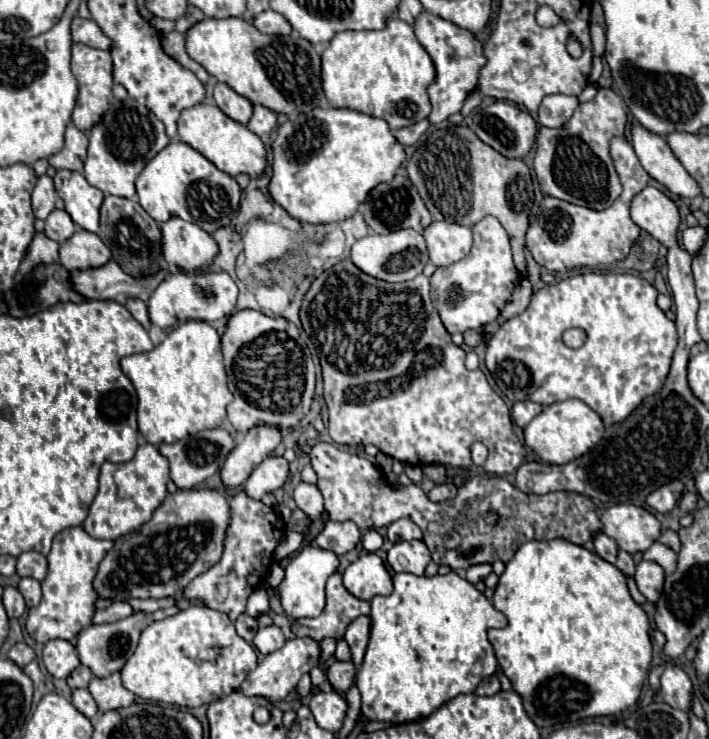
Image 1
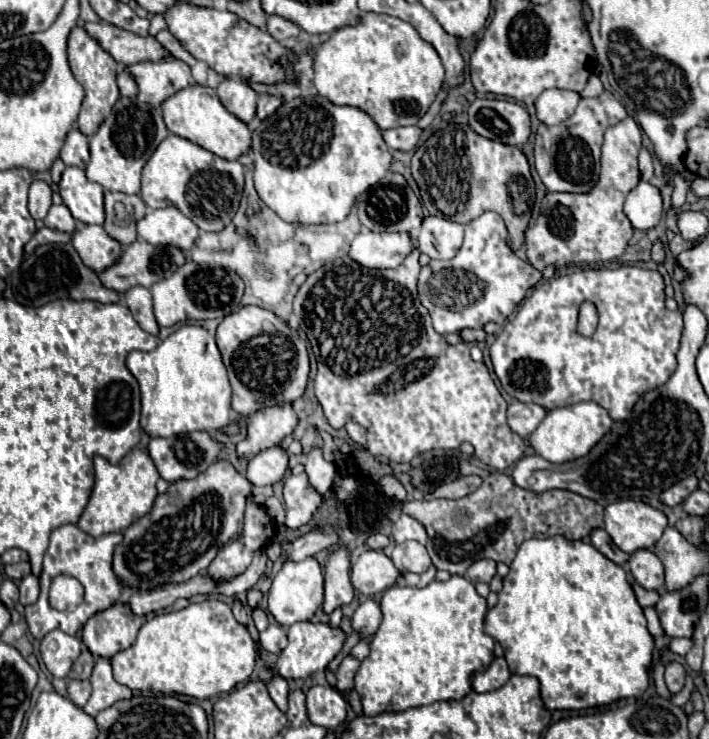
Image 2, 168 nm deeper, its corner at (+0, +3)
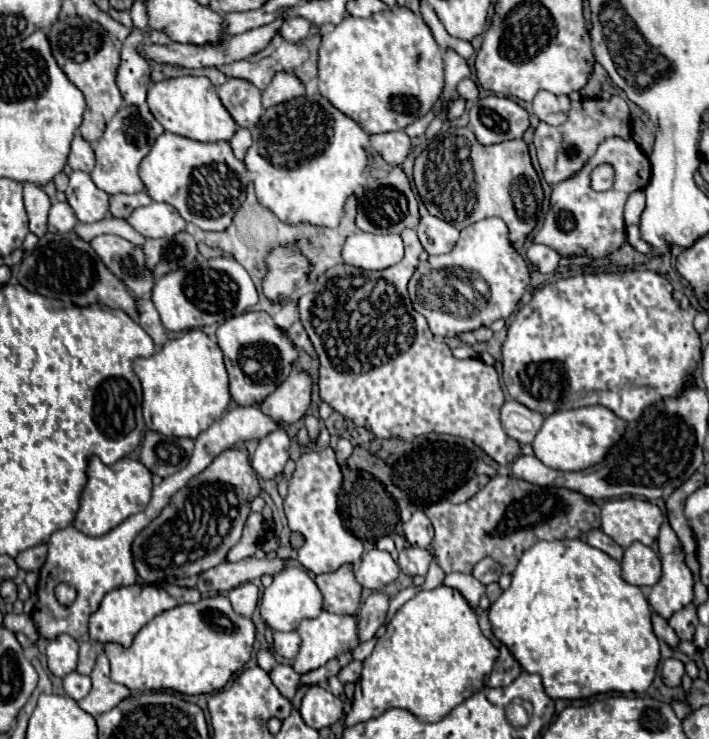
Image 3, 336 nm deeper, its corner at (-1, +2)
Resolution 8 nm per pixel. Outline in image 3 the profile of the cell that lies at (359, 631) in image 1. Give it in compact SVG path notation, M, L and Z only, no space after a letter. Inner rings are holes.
M372 592L362 602L358 612L358 634L362 642L370 640L376 634L376 630L386 622L388 602L390 602L390 596L384 592Z

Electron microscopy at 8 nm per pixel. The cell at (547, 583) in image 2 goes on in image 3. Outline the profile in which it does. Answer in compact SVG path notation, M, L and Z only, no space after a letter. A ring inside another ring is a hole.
M582 540L536 542L520 558L510 588L488 610L494 636L510 648L526 672L542 676L544 690L554 700L578 700L606 692L646 692L660 660L660 646L650 616L652 612L642 590L620 578L620 564Z

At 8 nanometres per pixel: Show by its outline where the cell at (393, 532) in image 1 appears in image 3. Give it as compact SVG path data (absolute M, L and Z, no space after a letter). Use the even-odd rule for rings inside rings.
M418 510L410 522L404 524L404 534L406 534L406 540L412 544L412 546L420 546L420 548L428 548L432 538L434 538L434 528L428 520L428 516L424 514L424 510Z

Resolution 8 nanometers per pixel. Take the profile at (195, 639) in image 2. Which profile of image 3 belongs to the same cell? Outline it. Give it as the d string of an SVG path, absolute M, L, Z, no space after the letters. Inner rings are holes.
M226 596L202 598L196 604L180 604L150 620L134 638L132 646L124 648L116 642L104 644L104 652L110 660L110 678L130 690L176 690L182 694L208 694L222 690L232 674L242 668L252 654L254 624L250 618L232 610Z

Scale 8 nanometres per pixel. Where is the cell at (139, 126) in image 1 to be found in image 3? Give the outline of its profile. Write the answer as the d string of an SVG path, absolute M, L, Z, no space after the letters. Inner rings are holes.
M146 104L122 106L116 116L106 124L102 138L94 144L96 168L90 174L94 184L106 194L136 194L144 190L144 182L138 176L138 164L150 152L154 140L164 132L162 124L152 116Z

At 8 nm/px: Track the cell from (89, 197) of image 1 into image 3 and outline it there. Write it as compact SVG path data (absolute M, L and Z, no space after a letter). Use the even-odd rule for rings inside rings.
M72 172L66 196L80 222L98 222L108 212L110 196L92 182L88 172Z

